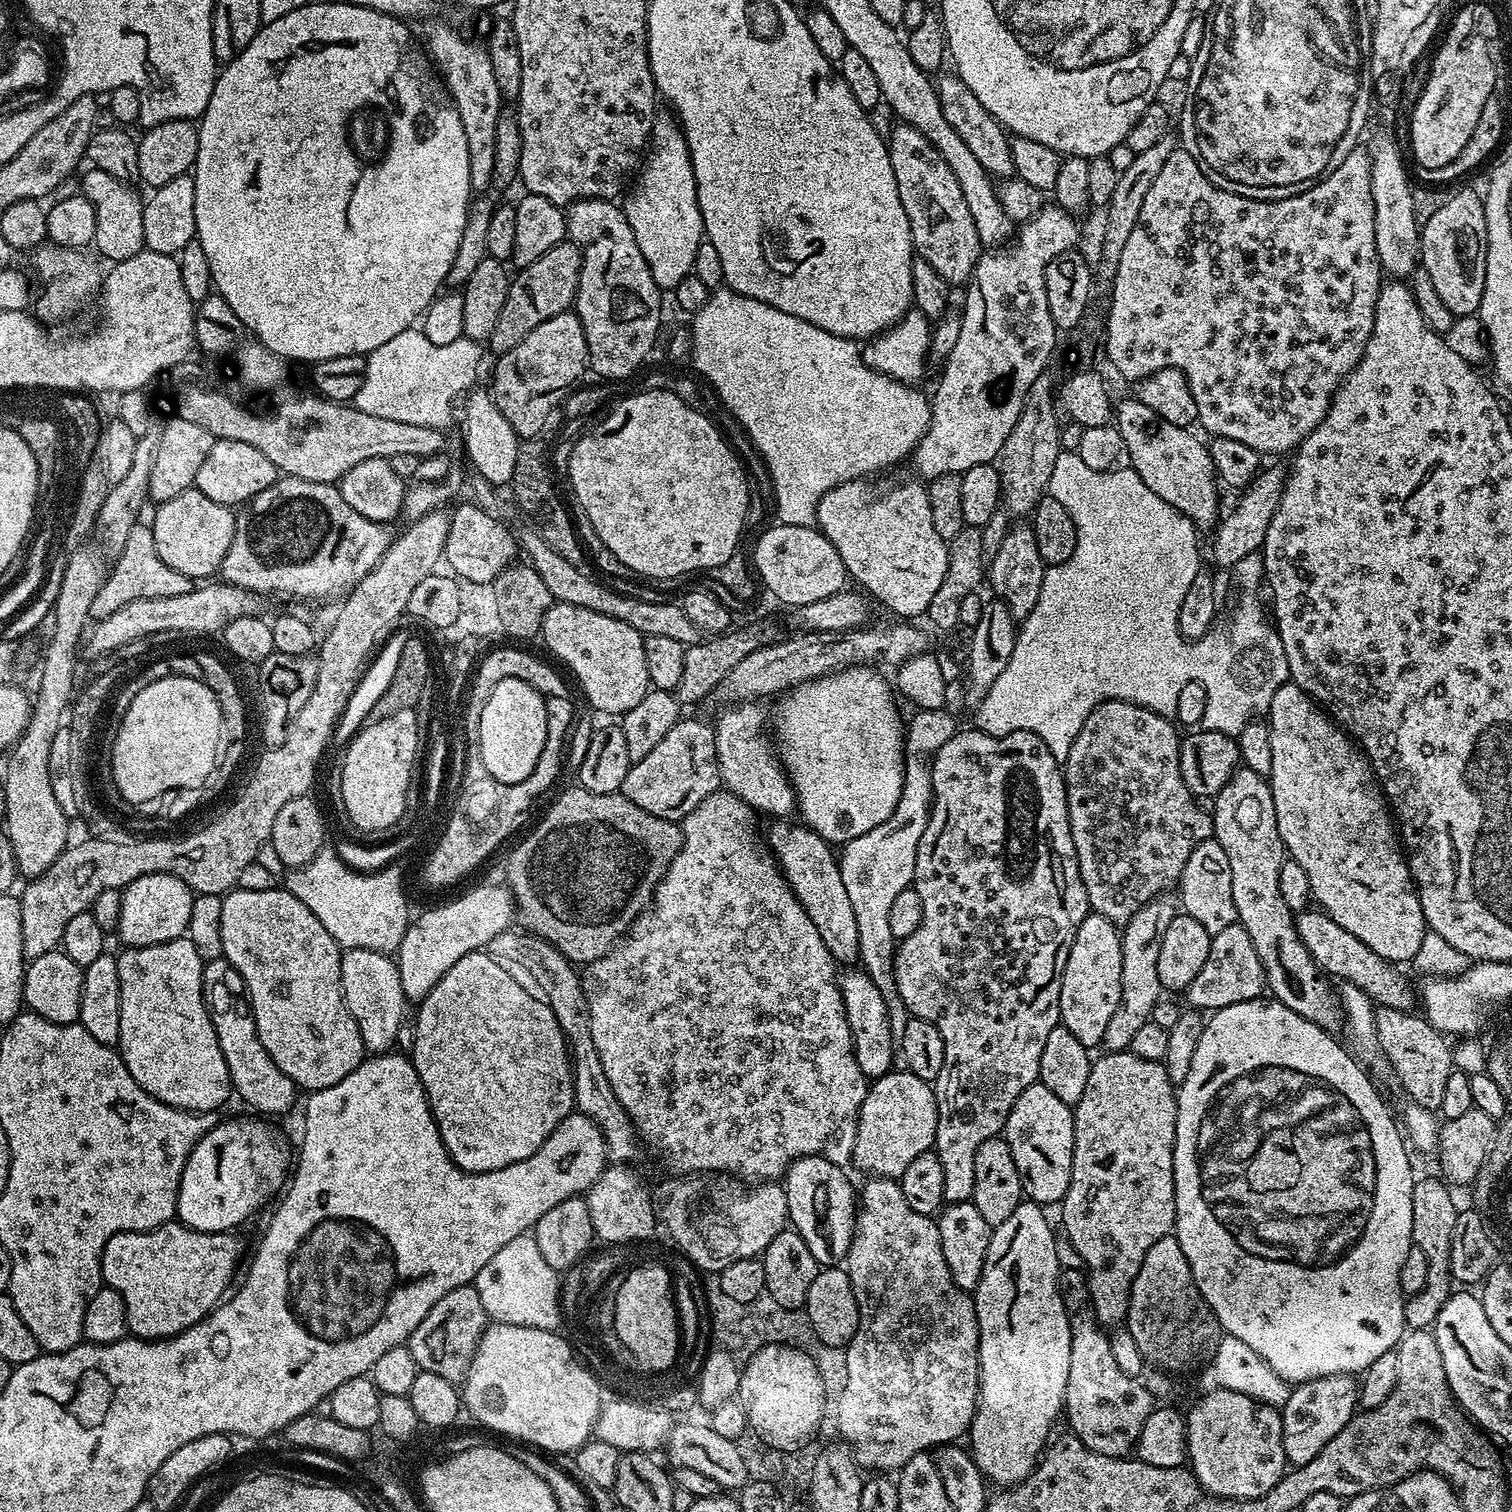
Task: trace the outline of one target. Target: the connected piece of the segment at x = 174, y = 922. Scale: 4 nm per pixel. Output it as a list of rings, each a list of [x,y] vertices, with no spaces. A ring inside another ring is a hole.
[[[169,872],[146,874],[123,889],[118,936],[125,940],[125,945],[134,948],[181,939],[188,930],[193,899],[192,889],[177,876]]]

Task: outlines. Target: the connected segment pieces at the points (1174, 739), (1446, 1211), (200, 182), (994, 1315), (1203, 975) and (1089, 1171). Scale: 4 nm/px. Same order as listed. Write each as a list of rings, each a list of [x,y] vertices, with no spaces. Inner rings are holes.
[[[1107,700],[1102,702],[1086,718],[1082,730],[1074,738],[1070,746],[1070,754],[1062,761],[1064,774],[1064,789],[1068,799],[1068,821],[1070,822],[1070,834],[1074,838],[1074,850],[1080,867],[1080,877],[1086,886],[1088,906],[1092,912],[1102,914],[1111,924],[1123,926],[1128,920],[1142,910],[1155,896],[1165,895],[1169,890],[1175,889],[1180,882],[1180,875],[1186,866],[1186,858],[1195,850],[1196,845],[1204,840],[1213,839],[1212,817],[1206,811],[1199,808],[1197,797],[1193,796],[1186,782],[1182,782],[1182,770],[1180,769],[1180,742],[1181,733],[1176,733],[1173,721],[1169,717],[1161,716],[1159,712],[1143,708],[1137,704],[1131,704],[1125,700]]]
[[[1428,1176],[1425,1180],[1417,1179],[1412,1185],[1412,1243],[1415,1248],[1422,1250],[1422,1254],[1426,1254],[1428,1267],[1426,1286],[1404,1301],[1404,1322],[1412,1330],[1424,1330],[1432,1326],[1438,1318],[1438,1312],[1454,1291],[1450,1270],[1450,1238],[1454,1238],[1458,1205],[1452,1201],[1453,1189],[1443,1179],[1440,1180]]]
[[[310,2],[290,14],[278,18],[278,22],[270,22],[261,26],[249,45],[237,53],[236,57],[219,69],[216,85],[210,94],[210,102],[206,106],[203,116],[198,120],[198,154],[194,165],[194,218],[196,219],[196,239],[200,241],[206,259],[210,262],[212,287],[226,302],[230,302],[230,310],[238,314],[245,329],[252,332],[259,343],[265,344],[275,356],[283,356],[285,361],[308,360],[315,362],[326,358],[342,358],[343,356],[363,356],[378,350],[378,346],[390,342],[390,338],[402,334],[402,330],[413,327],[427,312],[436,299],[438,293],[445,287],[447,275],[458,253],[459,242],[462,240],[463,228],[466,226],[469,201],[472,200],[472,179],[470,178],[470,150],[466,150],[466,134],[462,131],[462,118],[458,114],[452,97],[444,87],[437,69],[430,63],[425,49],[416,45],[412,32],[407,28],[403,19],[387,16],[378,10],[370,10],[362,6],[354,6],[350,2],[344,4],[316,4]]]
[[[1021,1202],[997,1228],[992,1229],[990,1246],[986,1250],[986,1262],[982,1266],[980,1281],[974,1293],[976,1302],[976,1317],[978,1318],[978,1358],[980,1359],[980,1389],[976,1395],[976,1413],[972,1419],[970,1437],[970,1451],[972,1461],[976,1463],[982,1475],[989,1481],[992,1480],[996,1486],[1011,1486],[1021,1484],[1036,1467],[1046,1445],[1049,1443],[1050,1435],[1048,1431],[1052,1428],[1052,1423],[1056,1420],[1056,1415],[1061,1415],[1064,1406],[1064,1391],[1066,1390],[1066,1378],[1070,1374],[1070,1322],[1068,1321],[1068,1311],[1064,1309],[1064,1303],[1060,1297],[1058,1281],[1061,1274],[1061,1266],[1055,1254],[1054,1228],[1048,1225],[1048,1220],[1044,1217],[1045,1209],[1041,1205],[1031,1202]]]
[[[1237,922],[1226,926],[1226,930],[1218,930],[1212,936],[1210,954],[1206,954],[1206,962],[1202,962],[1202,970],[1198,970],[1194,982],[1190,982],[1190,986],[1184,989],[1182,996],[1183,999],[1188,999],[1189,1009],[1203,1010],[1211,1014],[1217,1008],[1261,999],[1265,992],[1266,981],[1262,962],[1254,950],[1250,934],[1246,934],[1246,930]]]
[[[1130,1050],[1123,1052],[1104,1052],[1092,1060],[1090,1078],[1086,1078],[1086,1090],[1082,1090],[1082,1098],[1074,1106],[1072,1129],[1074,1130],[1074,1146],[1072,1147],[1072,1169],[1070,1170],[1070,1186],[1066,1190],[1058,1211],[1064,1219],[1062,1231],[1074,1250],[1084,1260],[1083,1267],[1088,1277],[1088,1293],[1092,1299],[1092,1313],[1101,1325],[1120,1326],[1125,1323],[1128,1314],[1128,1303],[1132,1293],[1132,1283],[1142,1266],[1142,1258],[1146,1258],[1146,1250],[1158,1242],[1158,1238],[1169,1235],[1176,1222],[1176,1187],[1174,1186],[1174,1142],[1176,1141],[1176,1093],[1177,1085],[1170,1082],[1170,1074],[1166,1074],[1163,1063],[1158,1060],[1138,1058]]]

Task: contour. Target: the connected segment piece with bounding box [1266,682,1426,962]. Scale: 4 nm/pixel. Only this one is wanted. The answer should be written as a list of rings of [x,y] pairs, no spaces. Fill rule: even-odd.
[[[1284,683],[1273,696],[1273,701],[1266,713],[1266,723],[1270,730],[1270,754],[1272,755],[1272,775],[1270,783],[1272,788],[1274,811],[1277,814],[1278,833],[1281,834],[1287,855],[1306,870],[1306,878],[1310,878],[1310,890],[1312,899],[1342,930],[1350,930],[1354,938],[1362,938],[1374,954],[1393,962],[1412,962],[1418,950],[1423,945],[1423,936],[1426,931],[1422,902],[1416,892],[1416,885],[1412,883],[1412,871],[1408,868],[1406,853],[1402,847],[1402,841],[1398,835],[1397,825],[1390,815],[1389,805],[1386,803],[1383,792],[1380,791],[1380,781],[1372,771],[1372,762],[1364,755],[1363,751],[1354,743],[1351,736],[1304,691],[1294,683]]]

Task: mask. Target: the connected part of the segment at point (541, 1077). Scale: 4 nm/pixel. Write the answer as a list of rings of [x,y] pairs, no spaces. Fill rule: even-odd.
[[[484,950],[459,958],[417,1008],[410,1059],[452,1161],[467,1172],[489,1172],[530,1158],[574,1108],[568,1042],[554,1010],[526,994]]]

